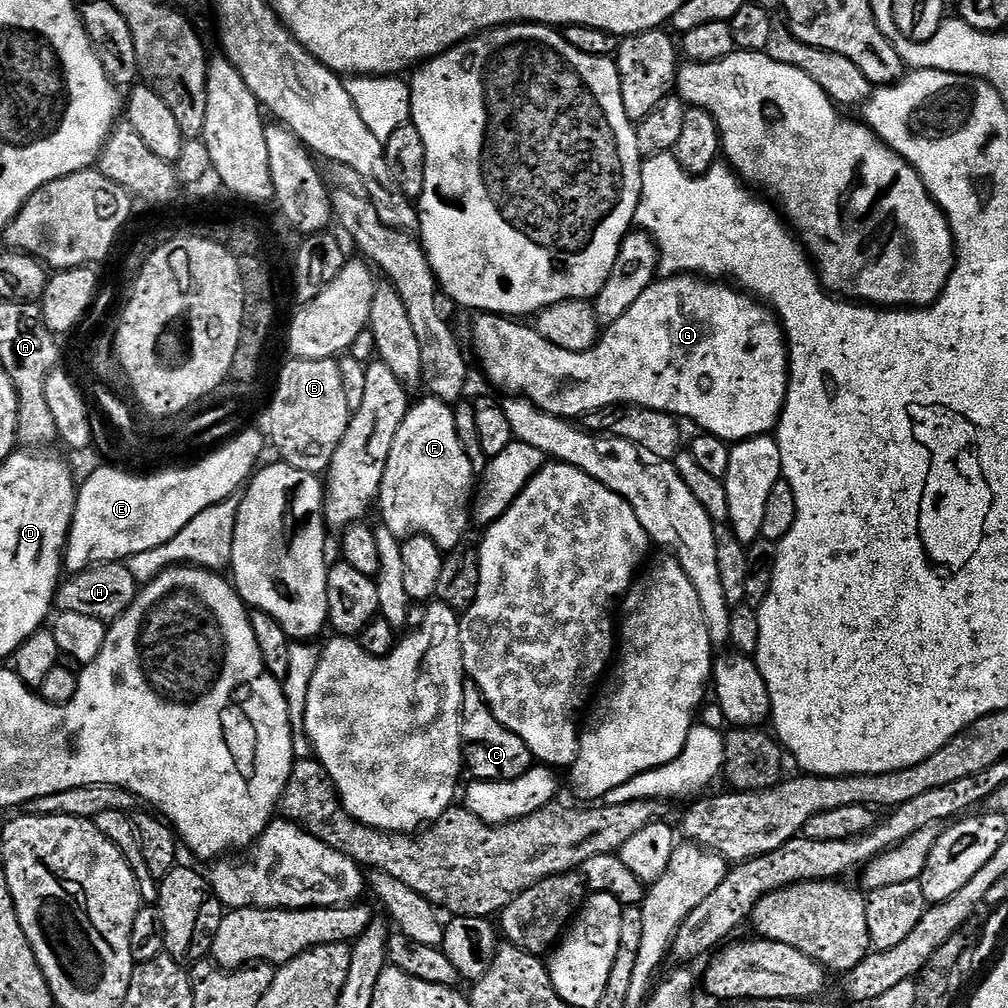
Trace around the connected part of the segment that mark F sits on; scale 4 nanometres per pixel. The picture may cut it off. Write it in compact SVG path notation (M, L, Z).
M425 395L424 400L420 400L409 407L406 418L402 422L402 426L398 426L398 434L394 438L394 446L390 446L390 458L386 462L386 474L382 478L382 486L378 497L378 509L380 508L380 516L383 527L390 530L391 534L399 538L407 538L410 536L425 536L435 542L442 550L447 550L458 546L469 535L470 517L472 514L473 495L474 495L474 473L470 466L470 458L466 458L466 450L462 450L462 442L458 442L458 430L454 426L454 408L453 405L436 400L432 396Z

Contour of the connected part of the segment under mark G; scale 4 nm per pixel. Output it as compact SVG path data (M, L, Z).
M695 274L669 276L657 279L649 286L646 294L618 318L618 322L607 325L595 346L587 354L577 354L570 350L562 350L562 346L554 346L536 332L535 327L517 322L515 319L495 314L480 314L472 324L472 344L476 347L476 356L480 359L480 368L488 375L488 380L496 388L505 388L513 397L528 400L535 408L549 412L551 416L565 418L587 417L588 413L596 412L599 408L615 408L617 406L635 406L637 408L653 408L659 412L669 412L671 416L693 420L698 429L703 430L720 440L739 442L755 436L769 435L780 423L780 415L784 409L784 399L788 393L788 342L784 338L783 327L776 315L767 304L751 297L743 290L737 290L724 282L713 282Z

